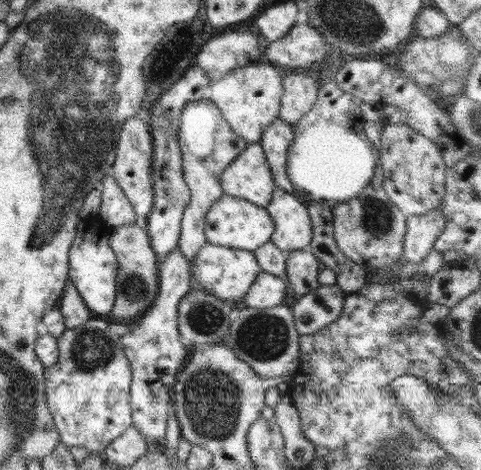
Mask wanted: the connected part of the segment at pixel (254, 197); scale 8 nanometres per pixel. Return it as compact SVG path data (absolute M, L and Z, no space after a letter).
M261 142L247 143L245 150L225 168L219 185L225 194L259 207L266 208L270 204L273 189L277 186L271 177Z

